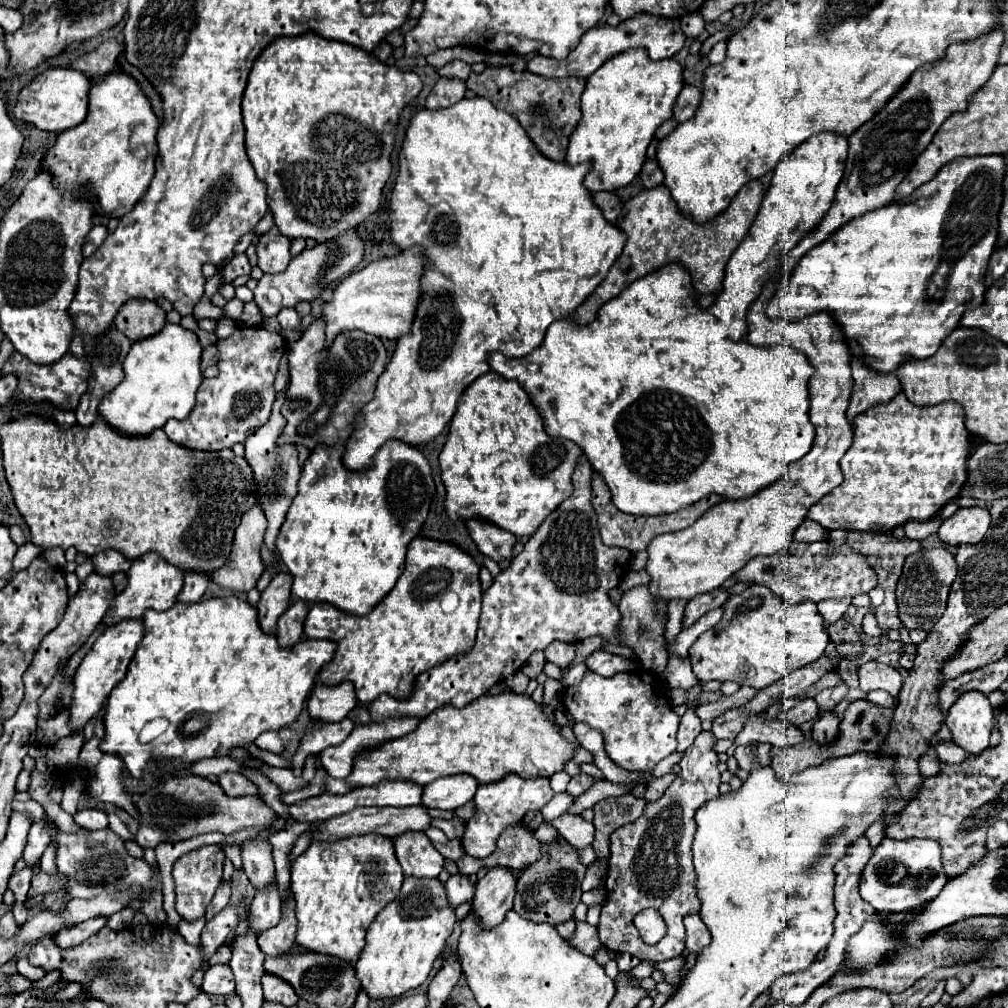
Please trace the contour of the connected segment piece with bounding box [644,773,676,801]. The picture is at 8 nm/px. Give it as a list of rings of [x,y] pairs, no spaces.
[[[668,773],[668,775],[662,775],[662,777],[656,777],[652,779],[650,783],[646,783],[646,793],[644,793],[644,799],[646,801],[656,801],[662,797],[662,793],[668,789],[668,785],[674,781],[676,775]]]

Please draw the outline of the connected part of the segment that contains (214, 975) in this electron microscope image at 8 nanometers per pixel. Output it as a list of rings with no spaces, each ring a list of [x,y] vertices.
[[[228,963],[222,965],[212,965],[206,973],[204,973],[204,981],[202,981],[202,991],[212,993],[212,995],[220,995],[220,997],[228,997],[234,995],[234,975]]]

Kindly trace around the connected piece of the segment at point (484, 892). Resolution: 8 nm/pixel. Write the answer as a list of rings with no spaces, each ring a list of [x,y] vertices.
[[[506,865],[492,867],[484,879],[476,883],[476,893],[472,901],[472,911],[480,917],[486,929],[498,925],[506,911],[512,907],[516,893],[514,871]]]

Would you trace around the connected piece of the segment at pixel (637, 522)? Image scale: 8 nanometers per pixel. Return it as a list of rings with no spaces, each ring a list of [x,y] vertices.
[[[592,473],[592,507],[596,511],[598,517],[598,527],[600,527],[600,537],[604,541],[604,545],[614,545],[614,547],[624,547],[628,551],[642,551],[648,547],[648,543],[660,535],[660,533],[670,533],[670,531],[680,531],[686,529],[688,525],[692,525],[706,509],[710,509],[712,505],[724,501],[722,495],[710,495],[710,497],[702,497],[700,501],[696,501],[696,505],[690,505],[678,513],[666,513],[666,515],[658,515],[658,517],[630,517],[628,513],[620,513],[612,501],[610,501],[610,491],[606,489],[606,483],[602,481],[600,473]]]

